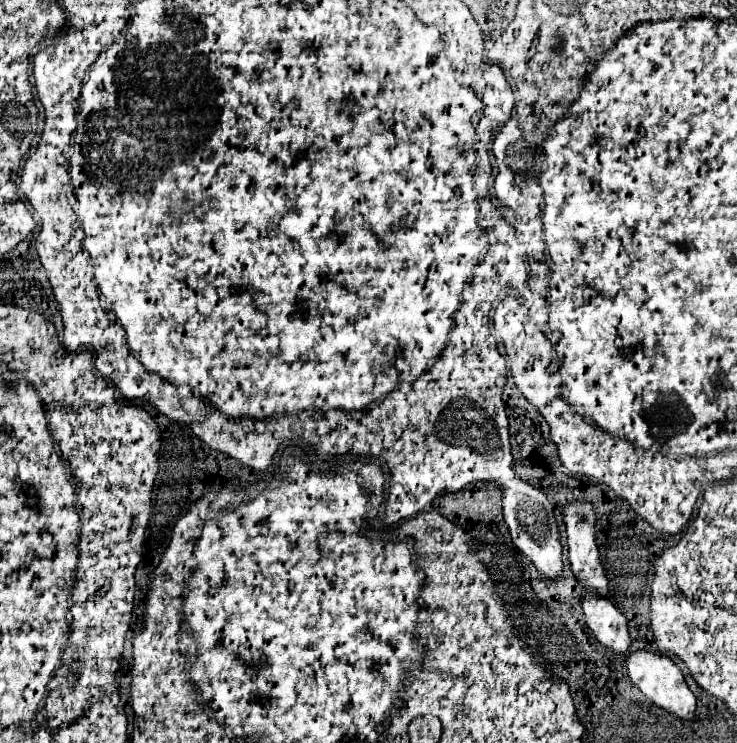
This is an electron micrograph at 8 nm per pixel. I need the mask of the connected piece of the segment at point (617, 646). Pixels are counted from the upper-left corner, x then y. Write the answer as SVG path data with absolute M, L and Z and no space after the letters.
M586 595L582 599L582 609L586 625L598 643L608 647L614 655L622 655L630 649L632 639L628 633L628 619L618 613L610 599L596 599L596 595Z

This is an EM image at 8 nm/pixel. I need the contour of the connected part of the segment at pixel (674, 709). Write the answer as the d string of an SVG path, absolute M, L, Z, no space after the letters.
M636 651L630 653L626 657L626 667L628 667L628 677L630 681L660 709L664 709L666 713L670 713L672 717L680 719L680 721L690 721L694 719L694 709L696 709L696 697L692 695L692 691L688 689L682 671L678 669L678 665L664 655L656 655L650 651Z

